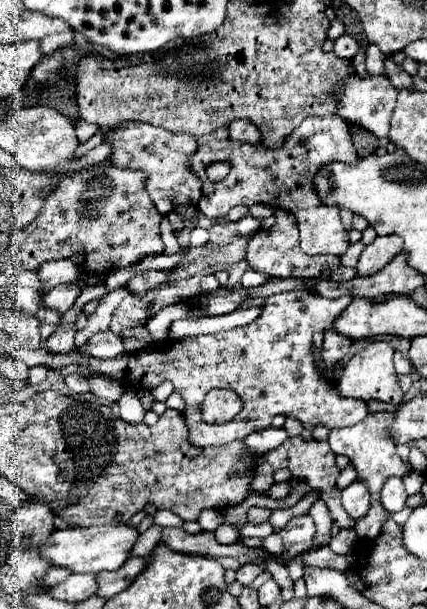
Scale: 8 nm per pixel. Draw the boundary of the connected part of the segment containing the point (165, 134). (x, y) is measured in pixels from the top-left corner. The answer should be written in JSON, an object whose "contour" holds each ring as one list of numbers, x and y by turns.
{"contour":[[127,121,121,125,121,129,111,131,105,139,113,143,113,153,111,153,113,165,117,165,119,169,141,169,149,175,147,189,161,215,167,215,173,203,197,205,197,201,201,199,201,181,185,165,189,157,197,151,197,139,193,135,173,133,149,123]]}

